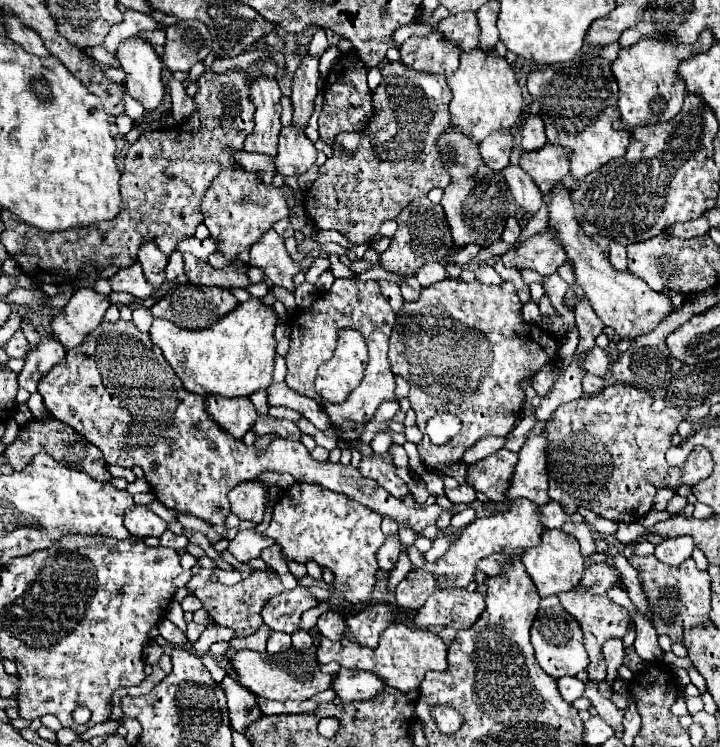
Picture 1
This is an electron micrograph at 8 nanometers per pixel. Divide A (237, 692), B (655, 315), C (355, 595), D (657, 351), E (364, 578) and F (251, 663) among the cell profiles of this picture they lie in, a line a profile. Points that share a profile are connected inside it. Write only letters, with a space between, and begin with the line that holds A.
A
B
C E
D
F

